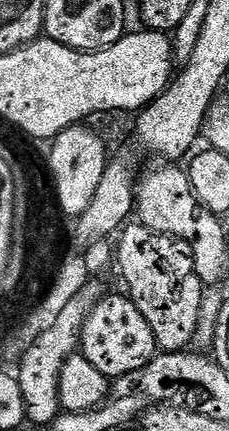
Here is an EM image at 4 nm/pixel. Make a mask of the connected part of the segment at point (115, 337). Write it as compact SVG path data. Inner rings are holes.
M126 294L107 295L98 300L92 307L83 328L79 330L78 350L100 371L105 373L109 381L125 377L125 373L137 373L137 369L145 369L149 361L157 353L153 329L149 329L149 321L141 317L141 309Z

